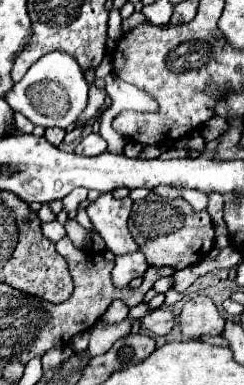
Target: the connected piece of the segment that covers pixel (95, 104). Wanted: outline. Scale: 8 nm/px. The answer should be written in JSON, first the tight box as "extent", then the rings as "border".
{"extent":[79,82,107,120],"border":[[[93,82],[89,86],[89,104],[87,104],[87,108],[83,110],[83,114],[79,116],[79,118],[85,118],[85,120],[91,120],[95,114],[97,114],[97,110],[103,106],[103,102],[105,102],[107,94],[104,89],[99,89],[95,83]]]}

